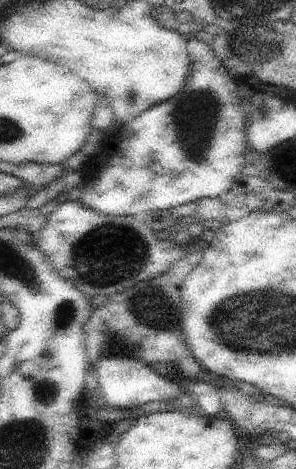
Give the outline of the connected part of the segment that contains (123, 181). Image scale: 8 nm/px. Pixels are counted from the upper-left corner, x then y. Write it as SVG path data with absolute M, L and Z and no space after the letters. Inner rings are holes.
M188 38L188 54L192 62L192 76L184 90L138 114L134 120L124 126L116 126L100 142L98 154L86 160L86 172L82 172L82 204L106 214L106 216L134 216L138 222L144 222L150 212L162 212L190 204L194 200L212 200L226 194L244 168L244 152L248 150L248 120L246 120L246 100L240 94L240 84L234 74L224 68L214 50L196 40Z

